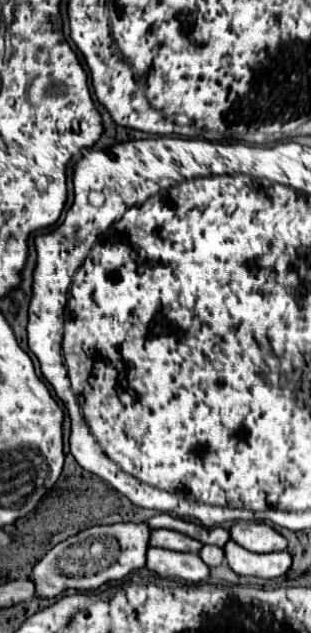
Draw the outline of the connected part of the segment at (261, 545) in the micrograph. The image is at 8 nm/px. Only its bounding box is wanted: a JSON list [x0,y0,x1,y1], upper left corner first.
[232,523,288,553]

